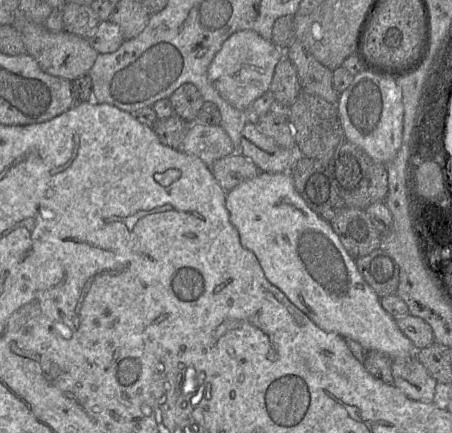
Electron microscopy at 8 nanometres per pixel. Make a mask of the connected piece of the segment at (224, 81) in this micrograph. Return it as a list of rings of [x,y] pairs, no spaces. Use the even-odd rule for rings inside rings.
[[[252,30],[232,34],[221,46],[208,68],[208,78],[228,103],[240,110],[249,110],[252,103],[270,90],[277,63],[284,51]]]

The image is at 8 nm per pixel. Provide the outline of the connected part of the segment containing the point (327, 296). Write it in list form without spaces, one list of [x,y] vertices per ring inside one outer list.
[[[260,172],[227,192],[225,206],[237,229],[242,246],[254,253],[267,280],[319,328],[359,342],[368,351],[379,351],[390,359],[415,355],[411,341],[380,303],[380,297],[364,280],[355,260],[346,251],[331,224],[320,218],[297,192],[288,172]]]

